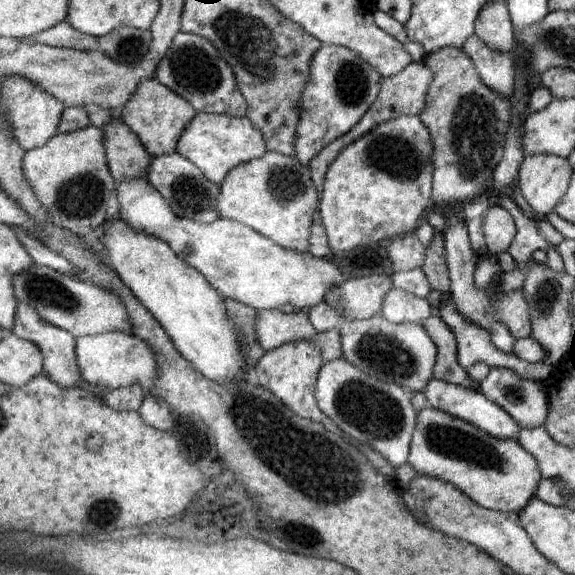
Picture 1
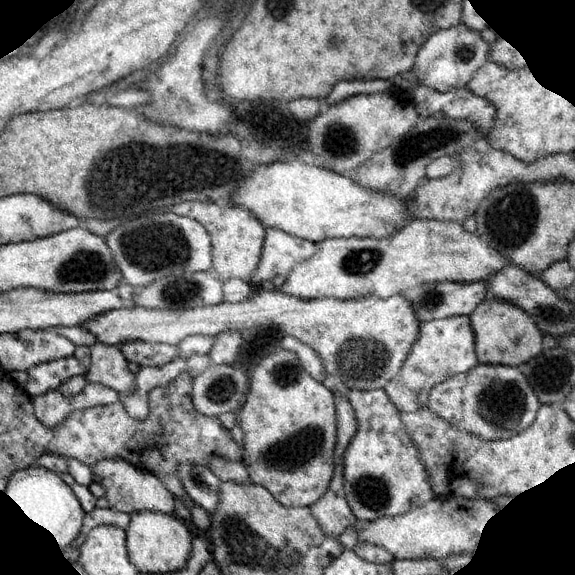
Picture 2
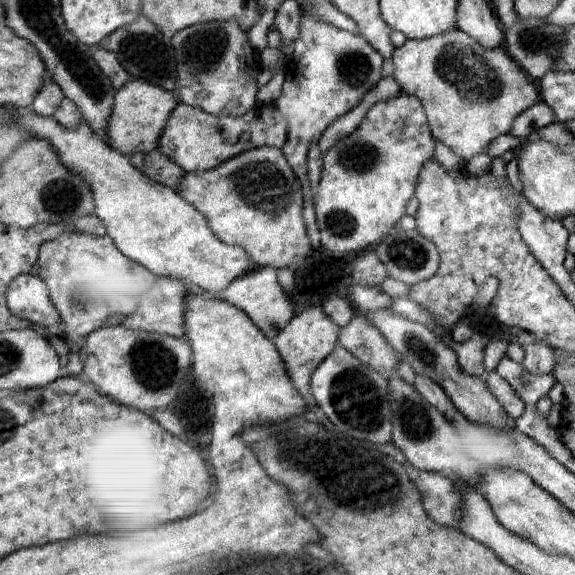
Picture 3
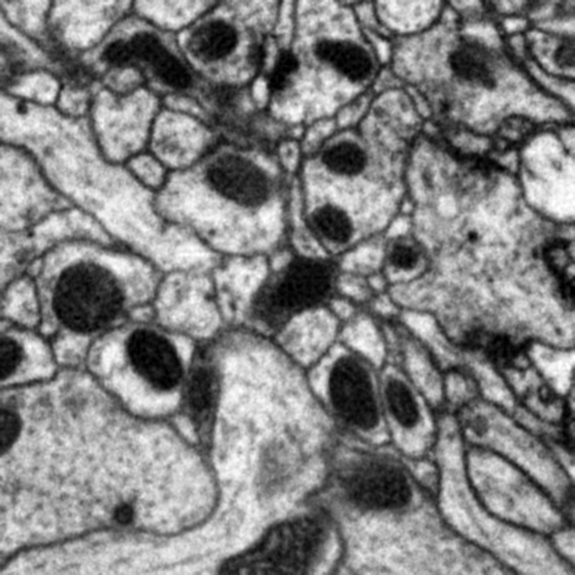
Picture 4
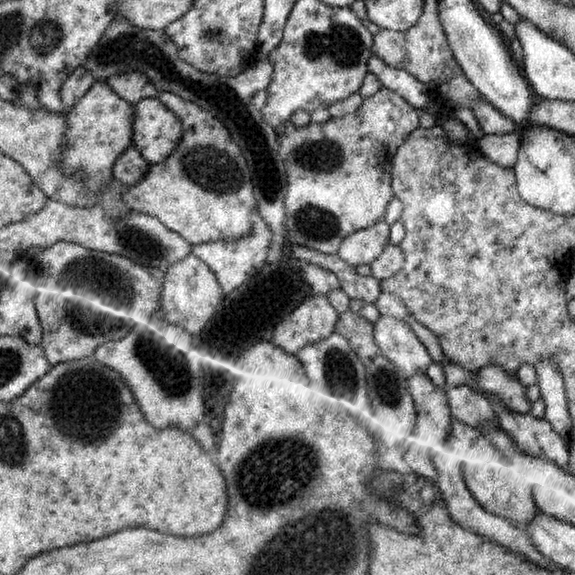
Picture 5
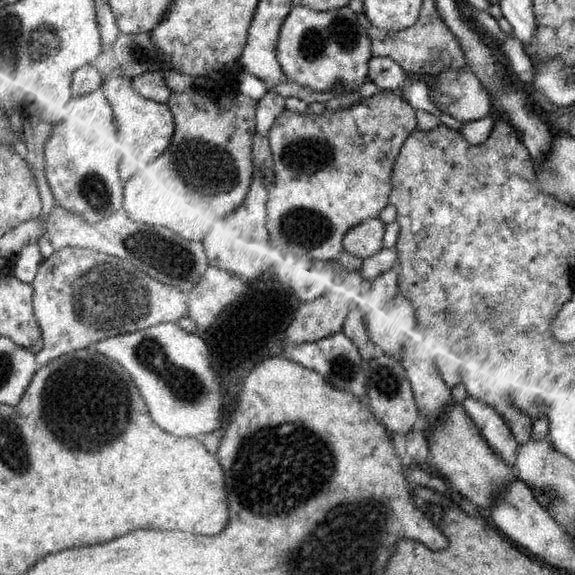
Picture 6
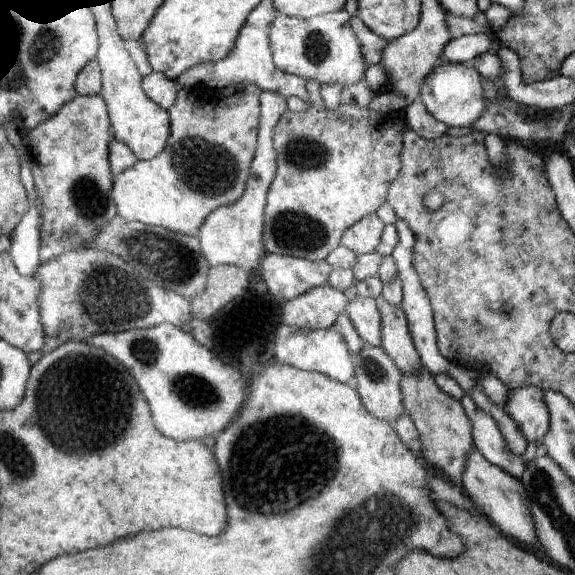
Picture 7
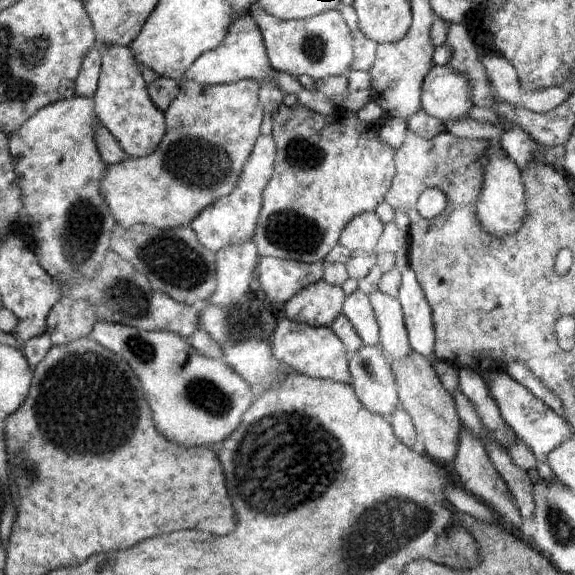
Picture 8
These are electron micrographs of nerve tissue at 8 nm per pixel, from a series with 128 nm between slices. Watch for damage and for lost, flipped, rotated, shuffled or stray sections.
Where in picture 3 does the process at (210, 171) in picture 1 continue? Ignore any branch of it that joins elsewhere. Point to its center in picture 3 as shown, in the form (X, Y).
(197, 142)

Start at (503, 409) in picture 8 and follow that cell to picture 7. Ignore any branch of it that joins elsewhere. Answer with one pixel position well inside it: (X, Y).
(528, 407)

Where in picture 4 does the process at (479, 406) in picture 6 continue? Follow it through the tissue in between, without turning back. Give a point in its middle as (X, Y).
(459, 388)

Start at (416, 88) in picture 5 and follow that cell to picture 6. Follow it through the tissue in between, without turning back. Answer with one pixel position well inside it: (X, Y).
(389, 77)

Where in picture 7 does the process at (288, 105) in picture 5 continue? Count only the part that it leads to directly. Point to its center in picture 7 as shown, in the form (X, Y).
(324, 50)

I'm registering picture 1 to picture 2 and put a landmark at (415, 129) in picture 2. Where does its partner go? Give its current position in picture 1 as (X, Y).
(88, 328)

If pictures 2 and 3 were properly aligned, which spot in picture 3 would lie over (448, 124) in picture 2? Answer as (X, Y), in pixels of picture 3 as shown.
(59, 310)

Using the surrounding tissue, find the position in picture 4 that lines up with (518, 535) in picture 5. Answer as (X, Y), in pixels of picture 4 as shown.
(513, 533)

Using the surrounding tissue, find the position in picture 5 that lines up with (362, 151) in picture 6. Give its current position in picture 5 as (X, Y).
(361, 151)

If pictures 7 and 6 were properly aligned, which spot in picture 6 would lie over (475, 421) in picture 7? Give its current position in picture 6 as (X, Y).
(479, 423)

